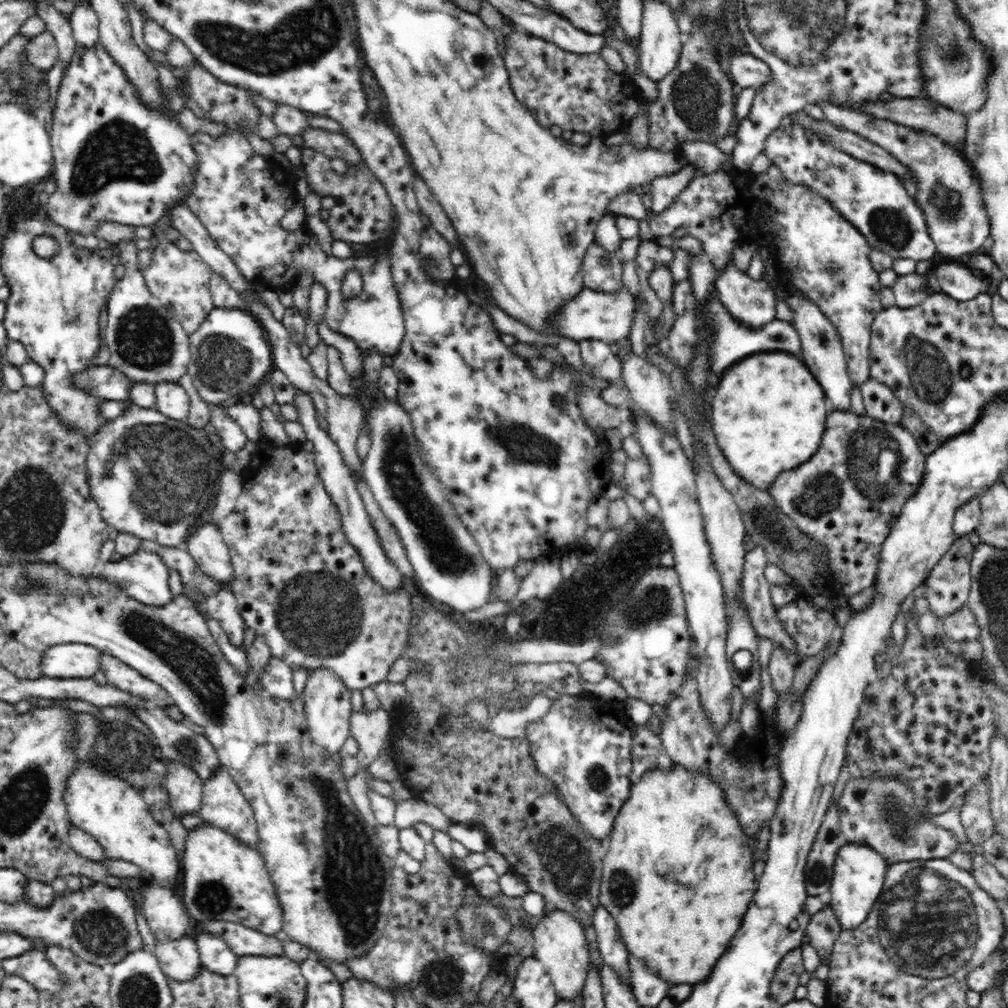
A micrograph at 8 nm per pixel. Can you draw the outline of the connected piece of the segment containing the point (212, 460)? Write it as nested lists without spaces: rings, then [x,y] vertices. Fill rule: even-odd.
[[[126,401],[126,407],[123,412],[114,420],[106,421],[89,440],[87,483],[91,489],[92,498],[95,499],[98,508],[101,510],[102,518],[110,528],[116,529],[119,533],[132,534],[146,543],[154,540],[158,545],[183,547],[185,540],[190,536],[190,532],[194,532],[194,528],[198,528],[198,524],[204,525],[207,524],[206,520],[210,520],[210,508],[214,508],[214,499],[219,491],[218,481],[224,470],[226,470],[226,467],[222,461],[222,451],[210,442],[203,428],[194,428],[186,420],[172,420],[156,409],[145,409],[132,402],[128,403],[128,401]]]

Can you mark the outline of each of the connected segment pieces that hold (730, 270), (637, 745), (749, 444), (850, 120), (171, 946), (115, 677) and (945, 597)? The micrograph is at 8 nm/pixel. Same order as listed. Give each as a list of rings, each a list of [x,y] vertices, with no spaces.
[[[734,260],[722,272],[717,271],[715,288],[720,294],[720,301],[726,306],[730,317],[734,317],[738,323],[750,327],[750,329],[762,329],[767,323],[776,319],[776,294],[774,284],[766,279],[752,279],[748,272],[744,273],[734,267]]]
[[[637,725],[638,729],[633,734],[632,747],[632,767],[634,780],[644,777],[652,769],[666,769],[670,771],[673,768],[673,761],[667,755],[660,736],[656,735],[650,726]]]
[[[782,351],[756,353],[729,366],[710,401],[709,418],[731,469],[767,492],[780,472],[811,459],[825,431],[829,403],[803,358]]]
[[[824,103],[821,108],[826,121],[881,146],[911,172],[916,186],[914,200],[924,213],[927,231],[936,245],[936,253],[952,261],[967,260],[972,254],[986,250],[990,236],[990,217],[986,205],[982,203],[978,173],[964,160],[959,146],[946,145],[936,135],[888,119],[874,118],[846,106]]]
[[[184,936],[178,940],[156,941],[154,954],[160,969],[172,980],[192,980],[203,968],[194,939]]]
[[[102,654],[99,669],[104,672],[109,684],[128,692],[133,696],[140,696],[149,704],[158,707],[174,705],[173,698],[153,680],[142,676],[134,668],[124,664],[115,656]]]
[[[968,535],[957,536],[956,540],[952,542],[950,550],[930,570],[930,574],[926,576],[925,582],[922,582],[926,589],[924,597],[929,602],[928,609],[934,615],[938,615],[940,619],[945,619],[966,605],[972,582],[972,575],[970,575],[970,558],[972,554],[974,554],[974,547],[970,543]]]

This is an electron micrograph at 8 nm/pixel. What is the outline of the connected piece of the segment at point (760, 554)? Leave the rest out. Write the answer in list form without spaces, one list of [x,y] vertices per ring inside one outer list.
[[[756,546],[744,556],[744,572],[742,572],[742,596],[755,631],[760,637],[769,638],[774,645],[780,644],[789,654],[796,654],[797,643],[788,633],[775,615],[776,608],[771,599],[771,584],[764,571],[768,564],[766,551]]]

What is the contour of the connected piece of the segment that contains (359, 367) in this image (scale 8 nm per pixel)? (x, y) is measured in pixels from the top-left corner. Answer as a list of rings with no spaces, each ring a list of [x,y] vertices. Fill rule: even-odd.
[[[322,319],[318,324],[318,337],[328,346],[332,345],[340,352],[340,361],[346,369],[346,373],[359,377],[363,372],[363,353],[356,342],[343,334],[336,333],[328,327]]]

